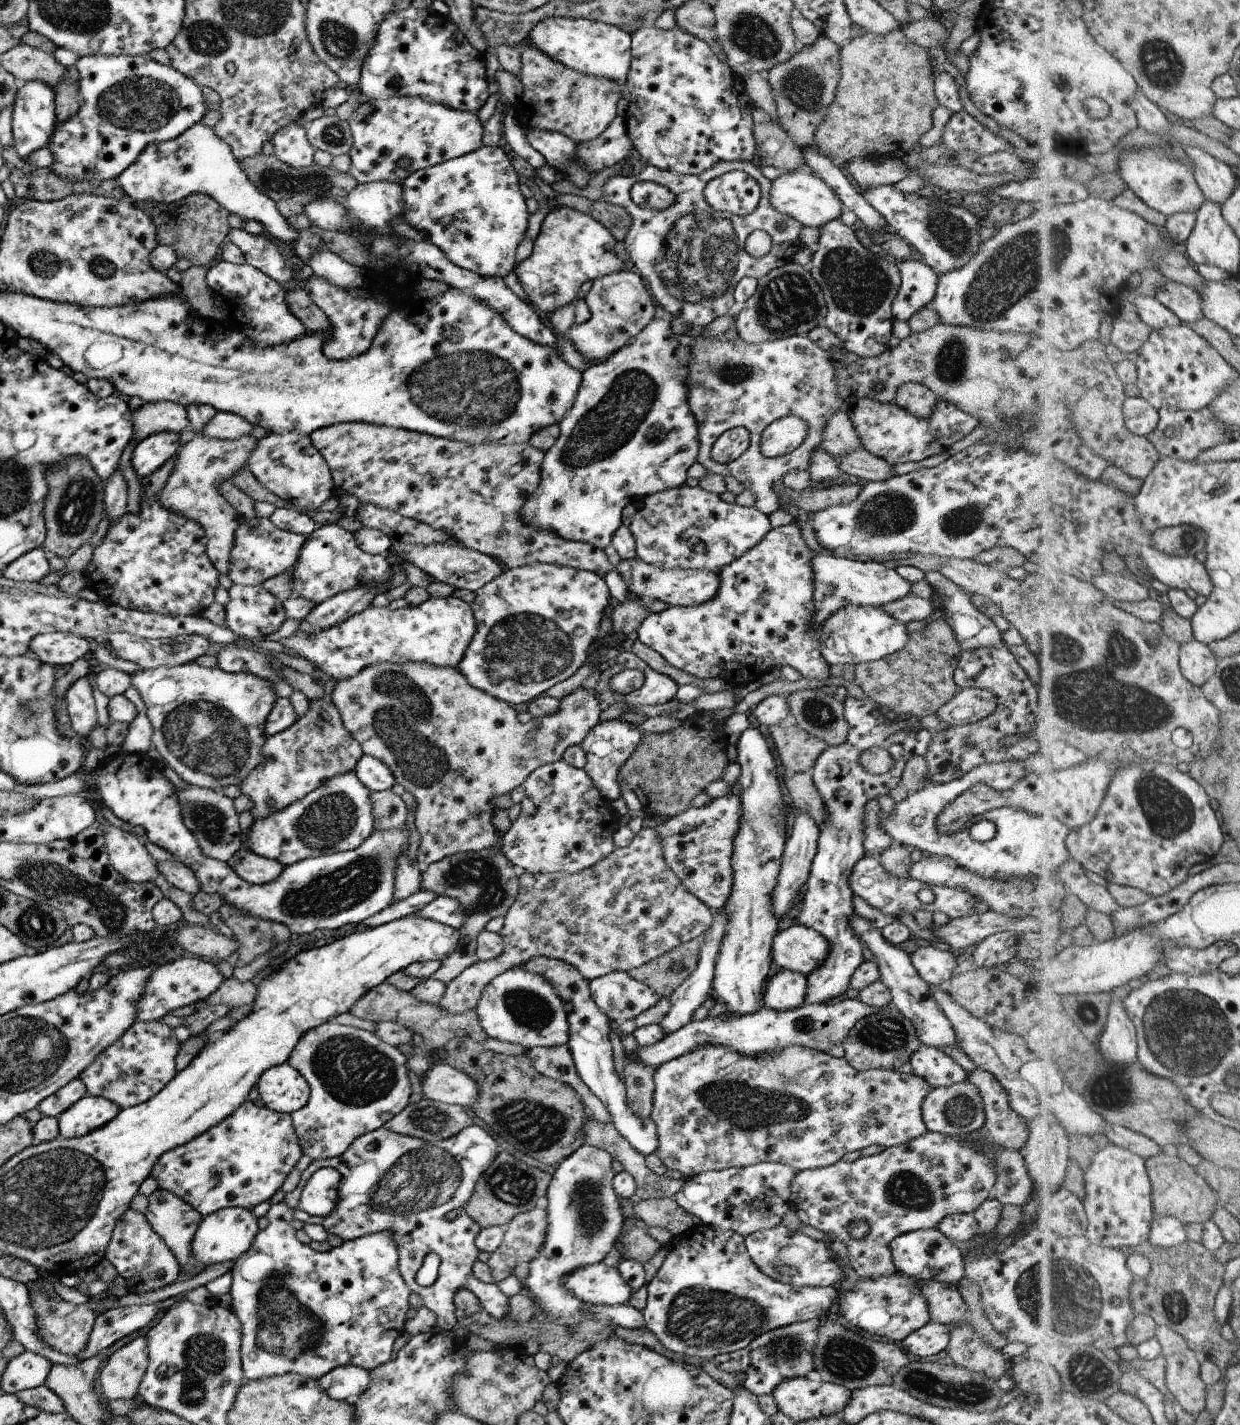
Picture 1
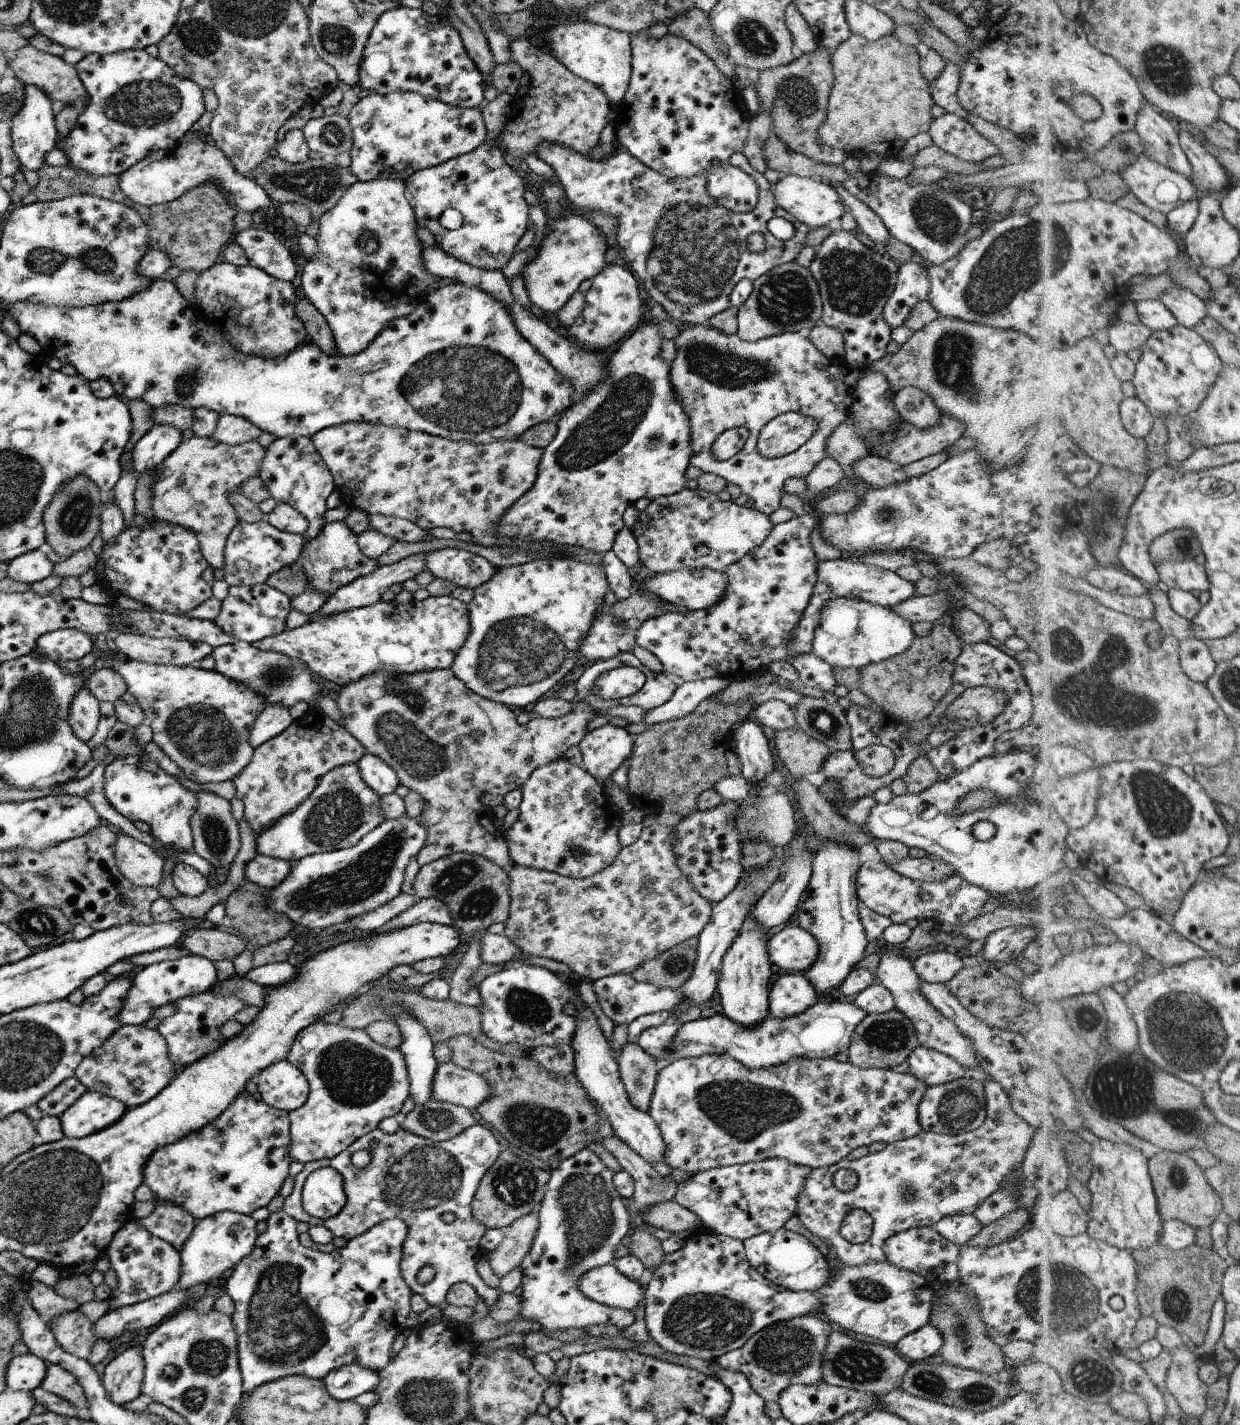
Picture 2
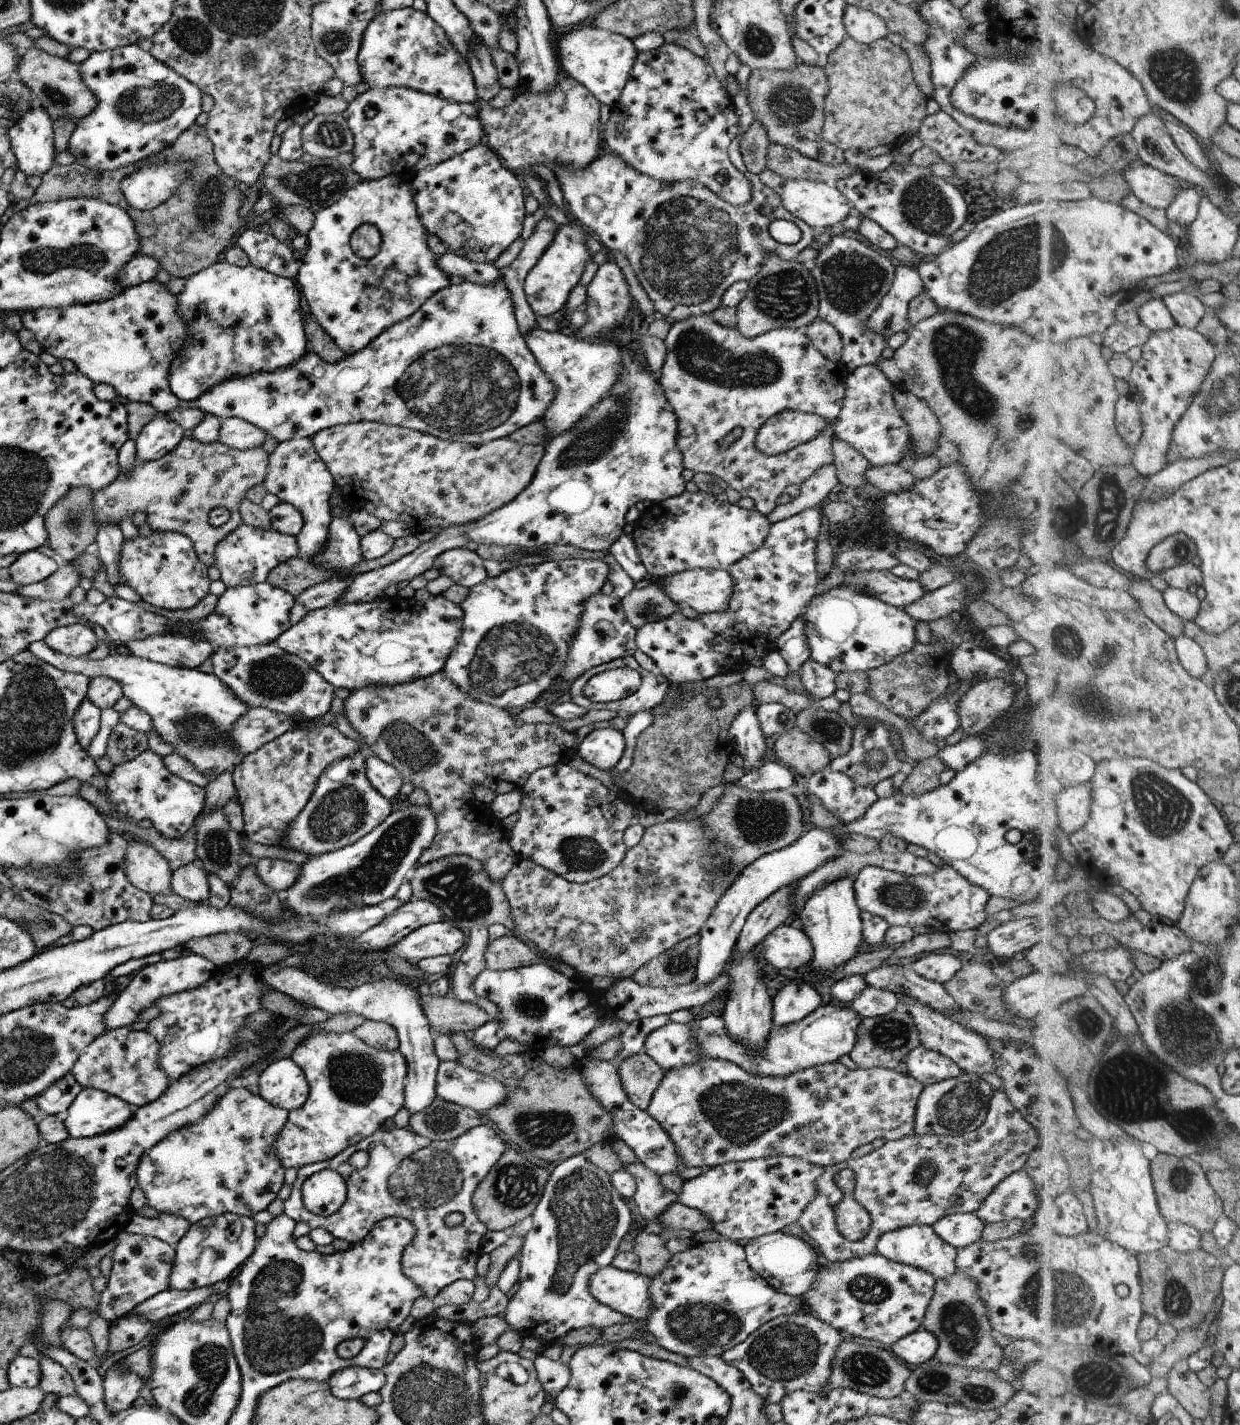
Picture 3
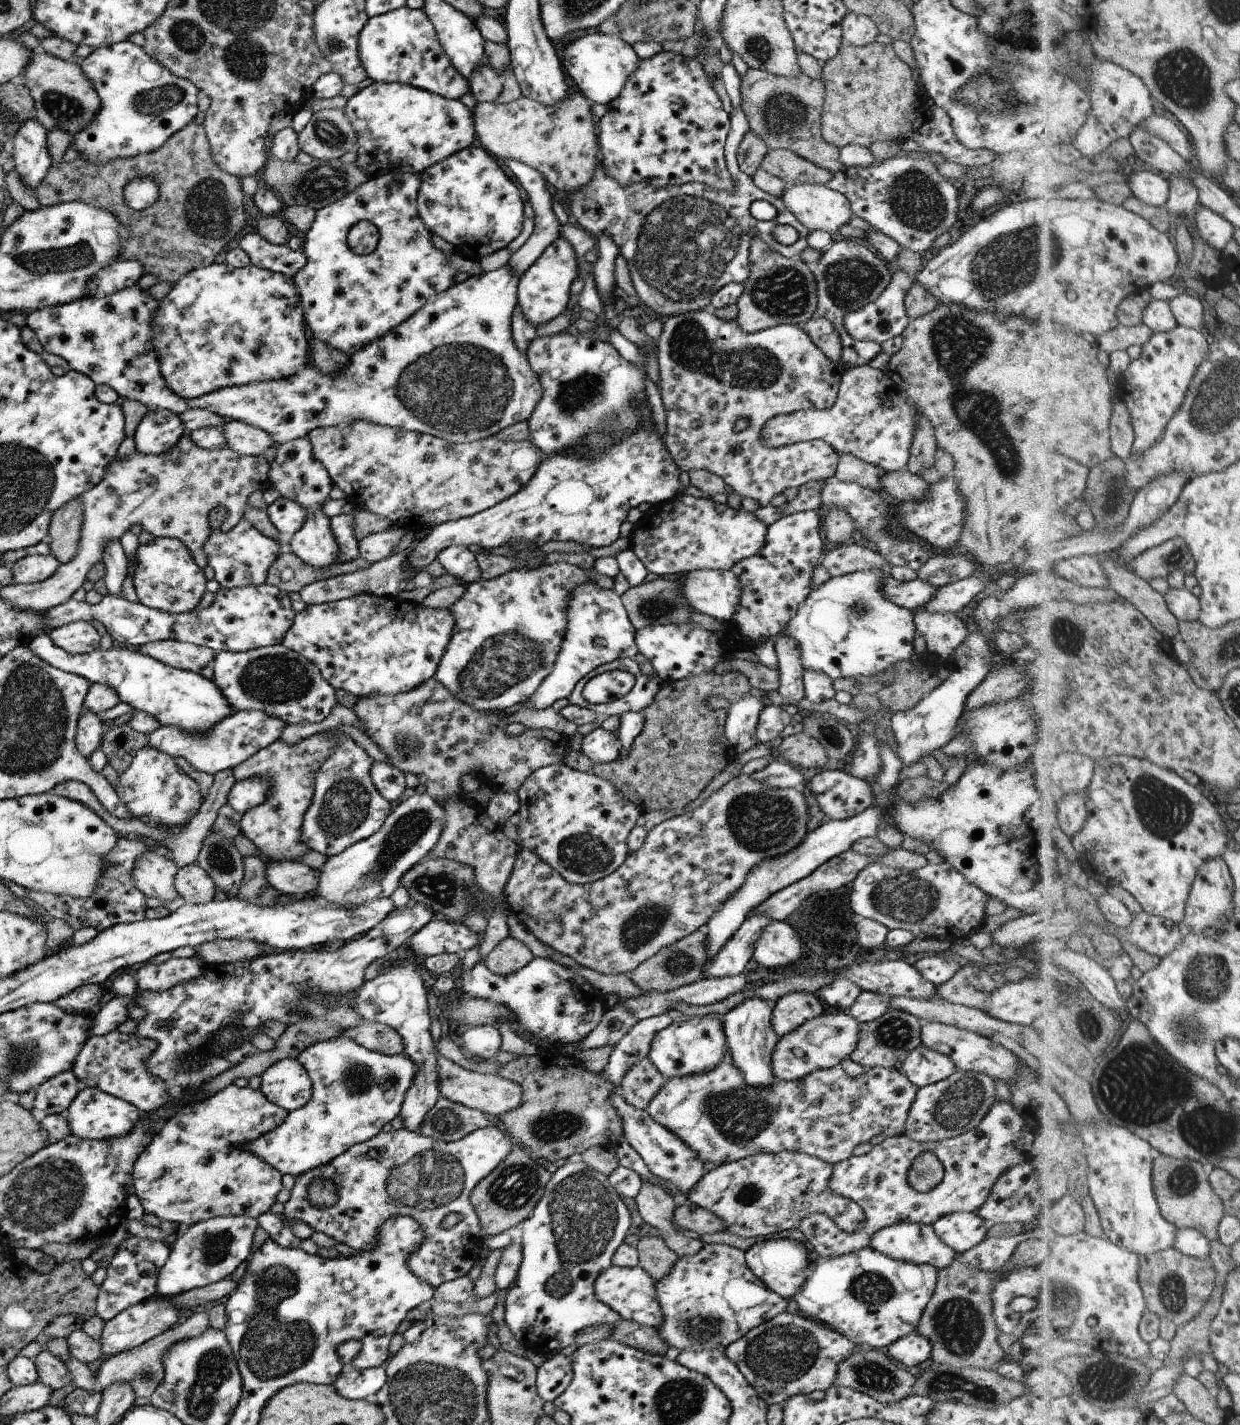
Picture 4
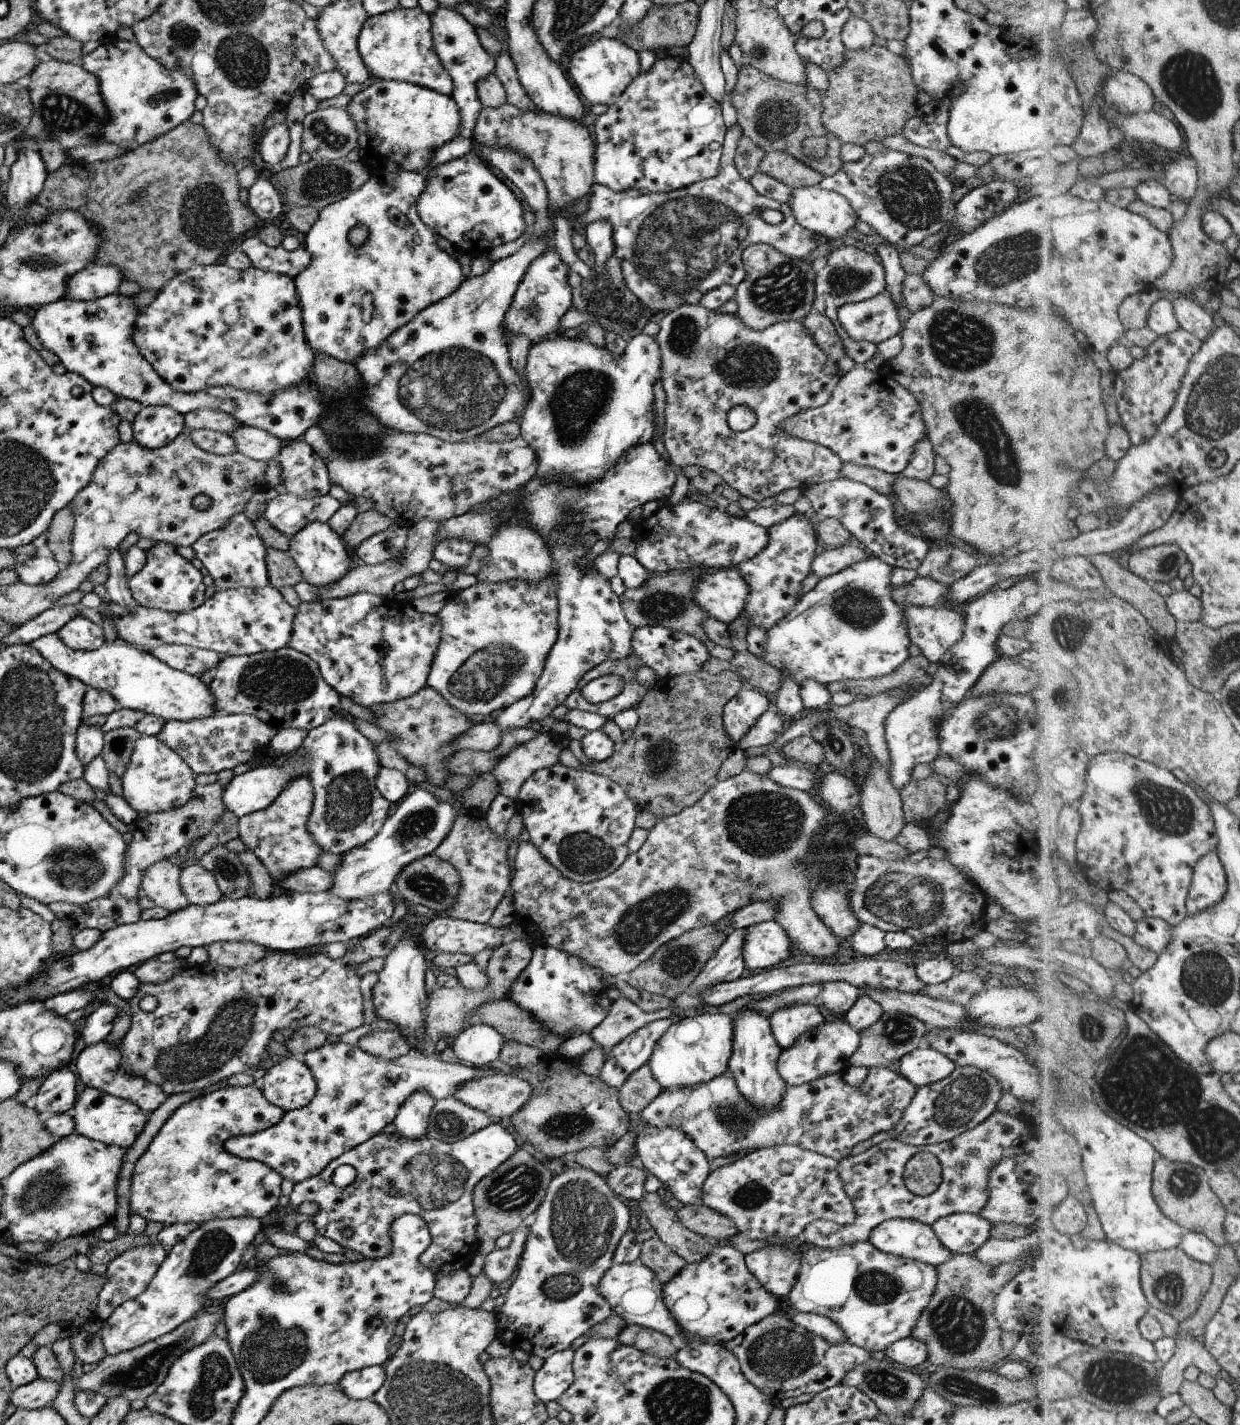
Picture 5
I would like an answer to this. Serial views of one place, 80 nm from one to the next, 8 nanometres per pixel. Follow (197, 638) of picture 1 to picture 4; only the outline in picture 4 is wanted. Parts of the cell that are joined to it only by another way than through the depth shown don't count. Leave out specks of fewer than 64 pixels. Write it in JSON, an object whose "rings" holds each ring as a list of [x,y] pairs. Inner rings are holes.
{"rings":[[[169,639],[146,642],[139,646],[139,652],[167,666],[193,672],[198,672],[203,666],[209,664],[217,654],[209,647]]]}

